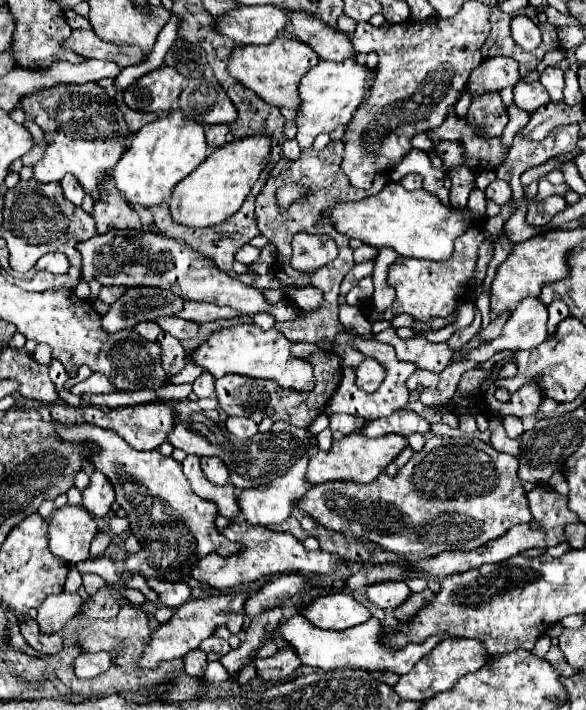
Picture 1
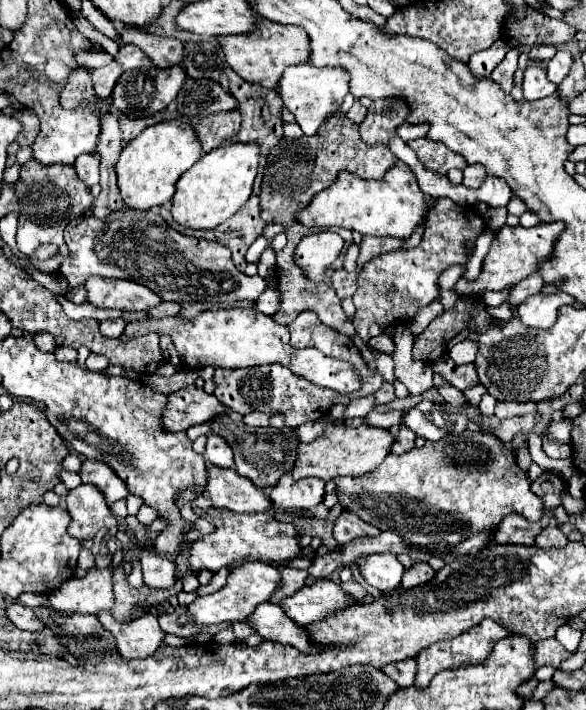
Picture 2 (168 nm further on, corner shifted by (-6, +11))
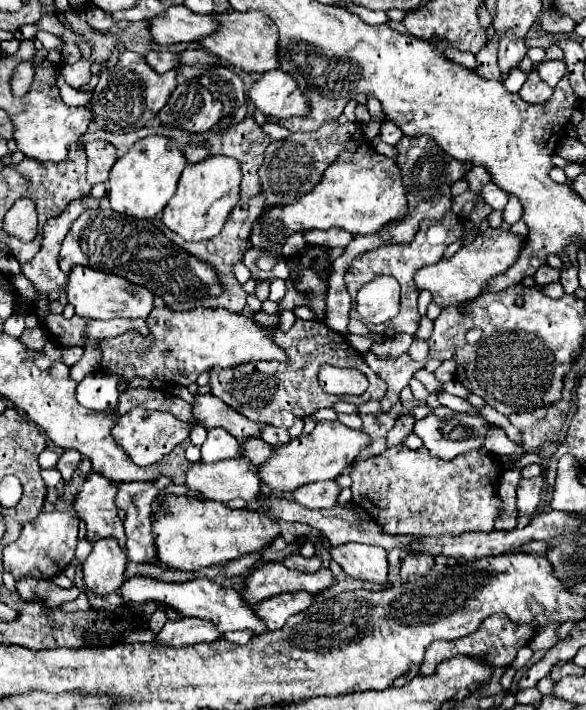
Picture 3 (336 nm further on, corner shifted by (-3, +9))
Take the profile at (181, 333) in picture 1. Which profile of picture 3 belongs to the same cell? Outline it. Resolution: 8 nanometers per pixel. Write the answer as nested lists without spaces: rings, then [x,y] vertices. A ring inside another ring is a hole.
[[[73,266],[67,274],[67,284],[63,286],[69,304],[75,306],[75,314],[91,320],[111,320],[111,318],[147,318],[153,310],[151,290],[137,286],[115,274],[91,270],[85,266]]]

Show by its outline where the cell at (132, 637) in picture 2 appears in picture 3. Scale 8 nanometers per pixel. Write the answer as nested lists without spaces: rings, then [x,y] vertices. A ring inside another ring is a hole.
[[[179,618],[169,620],[163,630],[157,634],[155,642],[163,642],[165,646],[189,646],[199,642],[215,642],[219,638],[219,630],[213,622],[201,618]]]

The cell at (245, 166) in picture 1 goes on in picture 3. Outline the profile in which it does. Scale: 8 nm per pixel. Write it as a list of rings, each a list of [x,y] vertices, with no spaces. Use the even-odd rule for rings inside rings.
[[[209,156],[203,162],[189,164],[181,174],[175,196],[163,210],[163,224],[187,242],[201,242],[213,238],[223,230],[229,212],[239,202],[239,178],[241,174],[235,158]]]

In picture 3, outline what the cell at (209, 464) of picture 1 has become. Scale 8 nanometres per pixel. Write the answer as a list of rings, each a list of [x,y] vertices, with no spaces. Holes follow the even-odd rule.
[[[211,428],[205,444],[201,446],[203,462],[219,462],[223,458],[239,456],[239,442],[223,428]]]

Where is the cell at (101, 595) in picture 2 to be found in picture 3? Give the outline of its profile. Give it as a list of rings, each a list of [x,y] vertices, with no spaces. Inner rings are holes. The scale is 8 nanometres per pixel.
[[[103,538],[93,544],[91,554],[83,562],[87,588],[99,596],[119,590],[125,580],[127,556],[115,538]]]

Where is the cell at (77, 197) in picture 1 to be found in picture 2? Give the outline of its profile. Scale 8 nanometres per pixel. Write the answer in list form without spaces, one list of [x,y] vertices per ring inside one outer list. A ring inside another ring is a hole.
[[[78,156],[78,160],[74,162],[74,168],[76,168],[76,174],[78,178],[90,188],[98,182],[98,166],[100,166],[100,160],[98,156]]]

